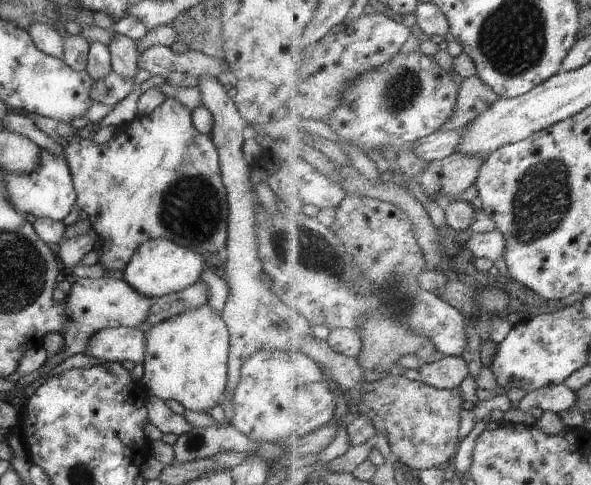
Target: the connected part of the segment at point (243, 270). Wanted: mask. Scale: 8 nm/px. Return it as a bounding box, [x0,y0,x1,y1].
[197,75,463,469]

